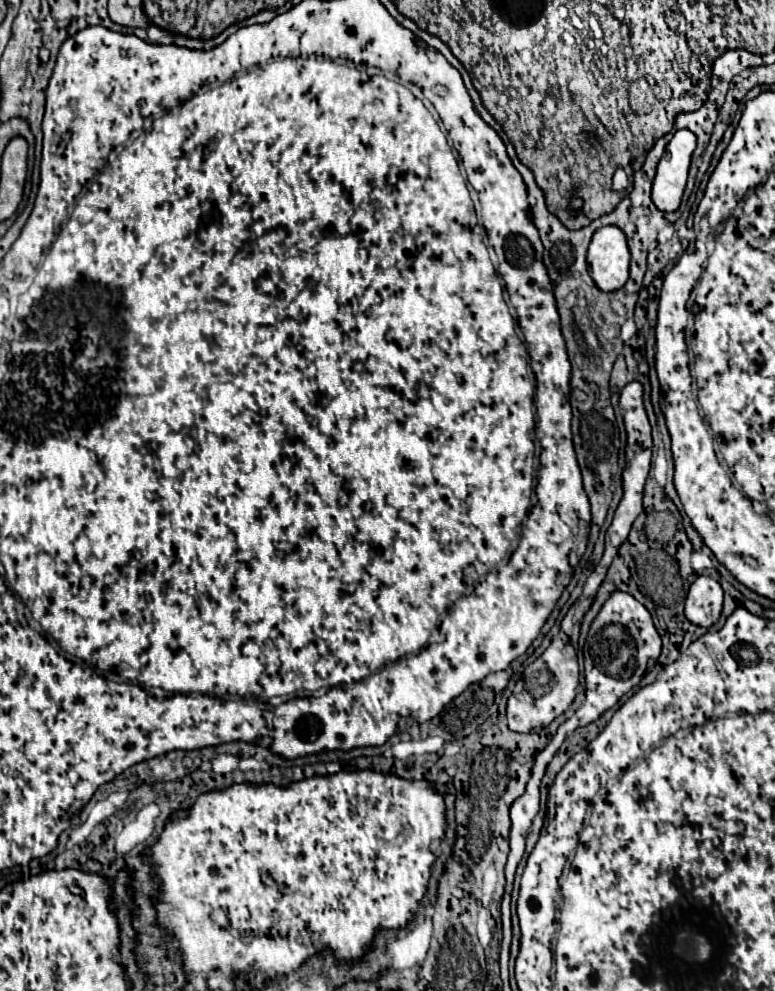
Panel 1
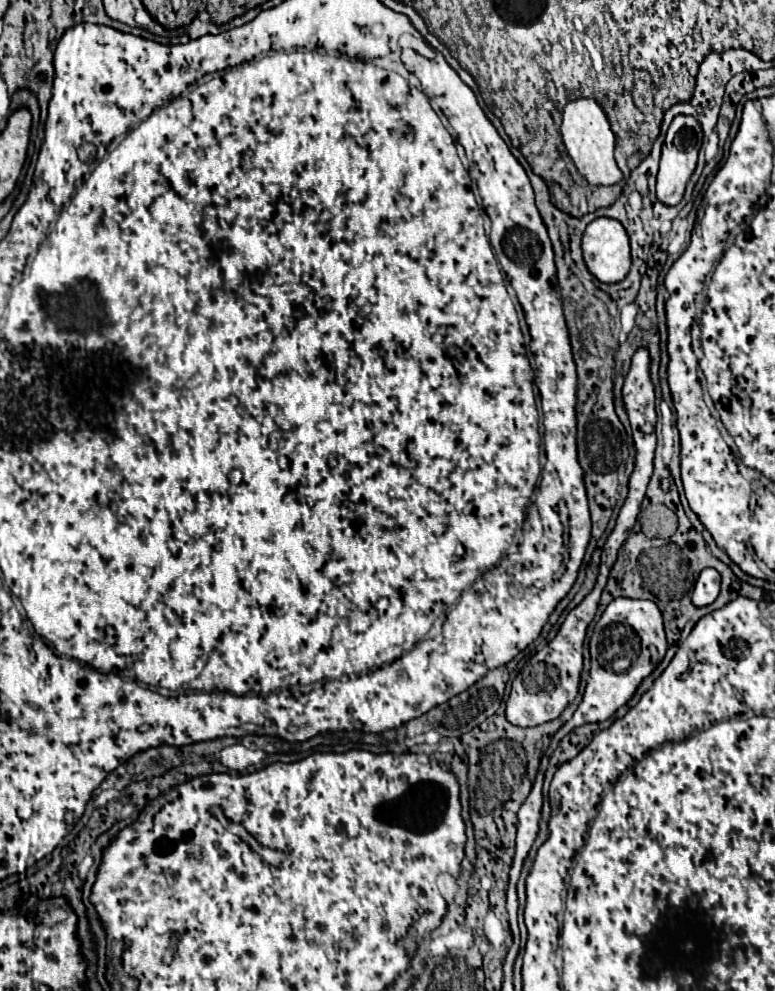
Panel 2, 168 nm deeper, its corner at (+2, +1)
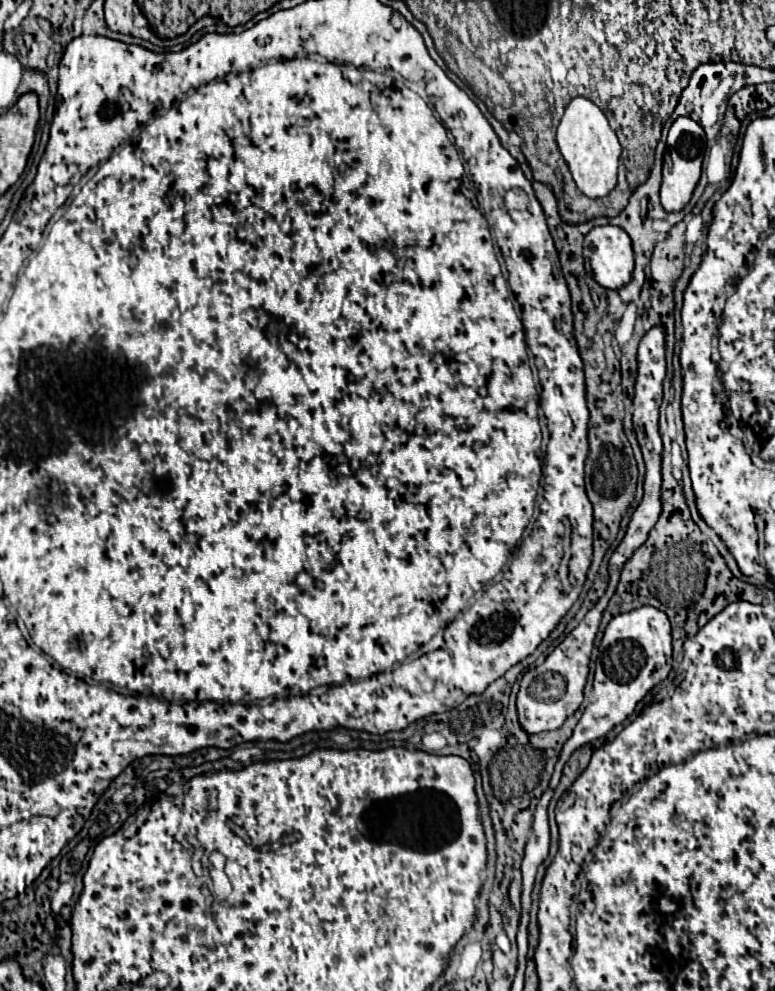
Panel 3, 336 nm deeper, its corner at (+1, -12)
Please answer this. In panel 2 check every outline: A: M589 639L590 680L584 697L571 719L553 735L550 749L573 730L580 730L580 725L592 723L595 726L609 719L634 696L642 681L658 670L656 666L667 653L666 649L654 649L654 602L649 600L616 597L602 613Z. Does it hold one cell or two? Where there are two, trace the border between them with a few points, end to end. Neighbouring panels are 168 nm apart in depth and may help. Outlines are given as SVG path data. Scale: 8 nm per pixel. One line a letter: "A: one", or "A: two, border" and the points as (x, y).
A: one

